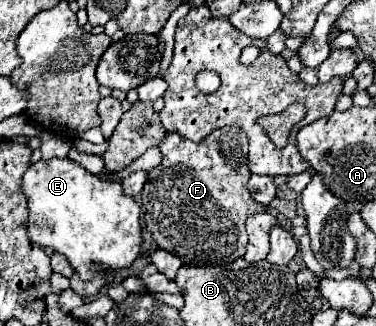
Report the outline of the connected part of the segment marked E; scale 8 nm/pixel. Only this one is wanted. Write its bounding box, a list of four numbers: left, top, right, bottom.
[22,157,140,281]

